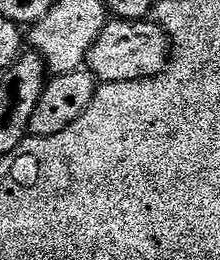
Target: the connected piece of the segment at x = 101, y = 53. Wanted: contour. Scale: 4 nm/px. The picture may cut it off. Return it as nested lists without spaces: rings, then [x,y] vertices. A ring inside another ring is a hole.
[[[111,19],[100,30],[100,38],[86,55],[85,67],[103,84],[128,82],[129,80],[151,80],[165,72],[172,59],[172,45],[161,24],[153,19]]]

